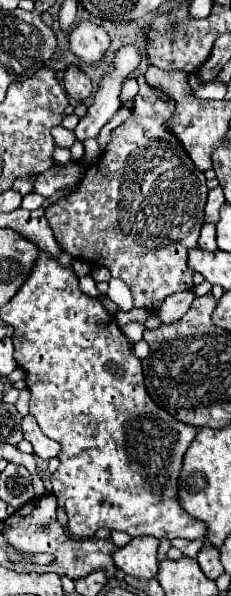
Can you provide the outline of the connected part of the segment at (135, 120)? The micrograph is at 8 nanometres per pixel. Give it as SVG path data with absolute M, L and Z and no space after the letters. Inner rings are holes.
M138 75L136 79L138 79L138 85L140 85L140 91L138 91L138 95L136 95L136 107L132 109L130 119L124 121L120 127L116 127L116 129L112 131L112 141L110 141L106 153L100 157L100 161L96 161L94 165L90 165L90 167L86 169L86 175L84 175L84 179L80 181L80 185L76 187L76 191L74 191L68 199L60 199L60 201L56 201L54 205L50 205L50 207L46 209L46 219L48 219L48 215L50 215L50 227L52 227L52 231L54 231L54 237L56 237L58 245L62 245L62 249L64 249L66 253L70 253L74 259L88 261L88 263L98 265L98 267L106 267L106 269L112 273L112 277L120 277L120 279L130 287L130 291L132 291L132 295L134 295L134 307L144 307L144 309L148 309L148 311L156 311L168 295L178 293L178 291L188 291L188 289L194 287L194 283L192 283L194 271L188 267L186 261L188 261L188 251L194 249L194 247L198 247L200 229L202 229L202 225L204 225L204 205L206 205L208 189L206 189L206 177L204 177L204 173L202 173L200 169L196 169L194 161L190 159L190 155L186 153L186 149L182 147L182 143L180 143L180 141L176 139L176 135L166 127L168 119L172 119L174 113L176 113L176 101L174 101L172 97L162 99L162 93L160 93L156 87L152 87L152 85L146 81L144 75Z

